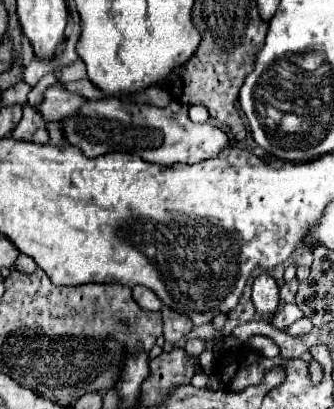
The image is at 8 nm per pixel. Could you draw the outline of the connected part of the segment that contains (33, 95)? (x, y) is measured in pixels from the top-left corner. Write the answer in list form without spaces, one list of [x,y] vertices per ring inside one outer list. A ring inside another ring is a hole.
[[[51,73],[51,75],[45,75],[31,91],[29,91],[29,95],[27,95],[27,105],[39,105],[41,101],[43,101],[43,93],[51,87],[51,85],[57,85],[59,83],[59,79]]]

